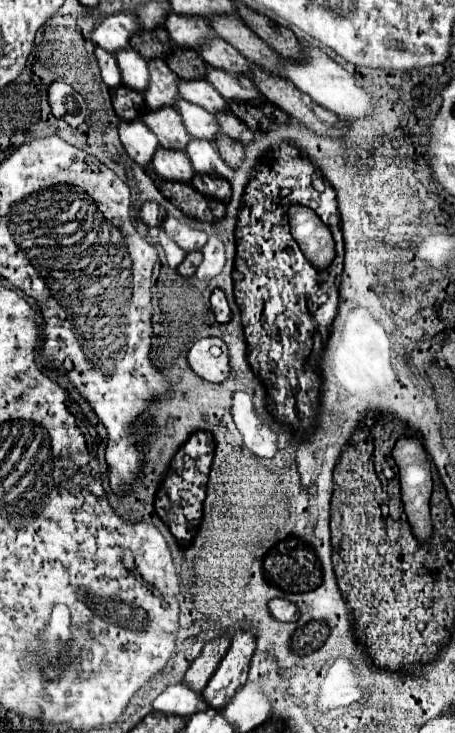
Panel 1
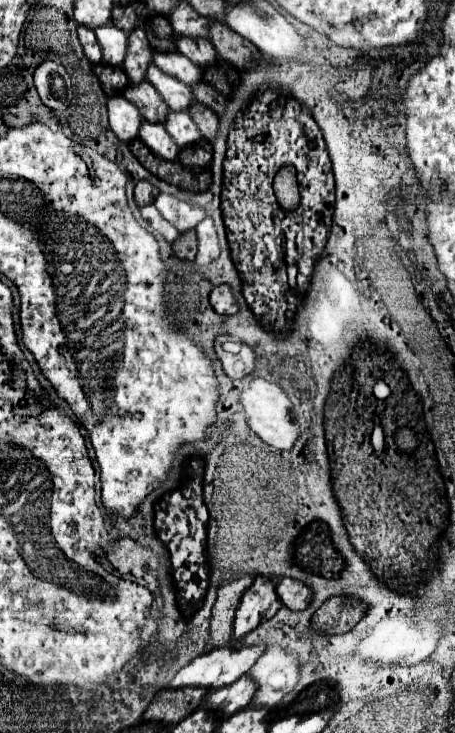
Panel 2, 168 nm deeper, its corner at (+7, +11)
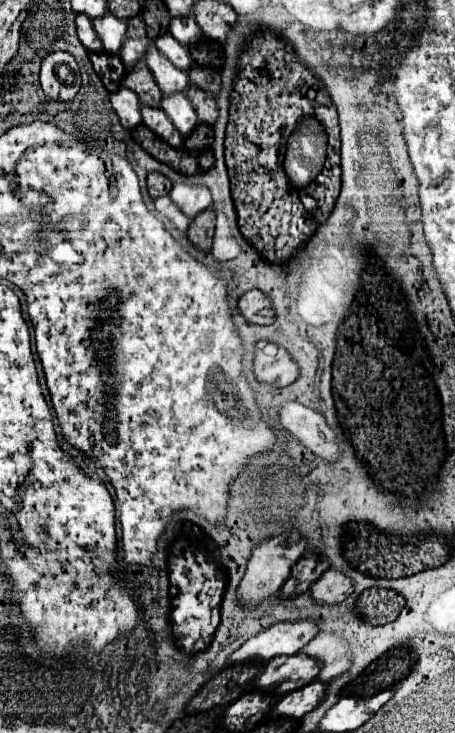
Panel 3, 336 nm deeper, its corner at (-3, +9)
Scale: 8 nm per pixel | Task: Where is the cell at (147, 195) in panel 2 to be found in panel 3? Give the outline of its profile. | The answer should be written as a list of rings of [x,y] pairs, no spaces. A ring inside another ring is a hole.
[[[152,171],[148,175],[148,193],[152,199],[156,199],[158,195],[168,195],[170,189],[172,189],[172,181],[166,175],[162,175],[158,171]]]

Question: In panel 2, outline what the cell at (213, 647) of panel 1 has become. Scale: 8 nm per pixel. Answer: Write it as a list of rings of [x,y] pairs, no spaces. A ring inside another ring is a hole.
[[[242,577],[232,583],[222,583],[218,589],[218,599],[212,609],[212,619],[210,619],[210,631],[208,631],[208,641],[206,649],[216,649],[216,647],[226,647],[232,637],[232,623],[234,623],[234,613],[238,609],[242,593],[252,585],[252,577]]]

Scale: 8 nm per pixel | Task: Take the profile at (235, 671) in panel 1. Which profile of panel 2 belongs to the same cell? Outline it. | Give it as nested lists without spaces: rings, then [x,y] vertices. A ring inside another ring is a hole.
[[[256,577],[250,589],[246,589],[234,619],[234,639],[242,639],[246,633],[256,629],[256,625],[268,621],[280,609],[280,601],[274,593],[274,587],[276,585],[268,579]]]

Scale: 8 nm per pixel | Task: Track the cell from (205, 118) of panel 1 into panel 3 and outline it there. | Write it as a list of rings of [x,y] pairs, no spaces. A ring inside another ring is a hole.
[[[154,43],[148,45],[148,51],[144,55],[144,61],[148,65],[148,69],[152,71],[158,87],[162,89],[162,93],[176,93],[176,91],[184,91],[188,87],[188,73],[174,67],[156,47]]]

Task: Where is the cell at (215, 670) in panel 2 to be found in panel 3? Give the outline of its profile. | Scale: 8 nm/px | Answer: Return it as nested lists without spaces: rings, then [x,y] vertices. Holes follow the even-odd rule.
[[[310,619],[276,623],[234,651],[228,665],[246,661],[270,661],[278,655],[296,655],[306,643],[310,643],[310,639],[314,639],[314,635],[318,635],[318,631],[318,623]]]

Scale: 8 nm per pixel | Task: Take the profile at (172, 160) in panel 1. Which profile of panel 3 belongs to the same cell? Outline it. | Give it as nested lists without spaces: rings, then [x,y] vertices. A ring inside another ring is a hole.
[[[142,105],[140,107],[140,111],[142,111],[142,121],[156,133],[156,135],[160,135],[166,143],[170,143],[172,147],[180,147],[182,145],[182,135],[176,131],[176,127],[172,125],[172,121],[168,119],[168,115],[162,111],[162,109],[158,109],[158,107],[146,107],[146,105]]]

